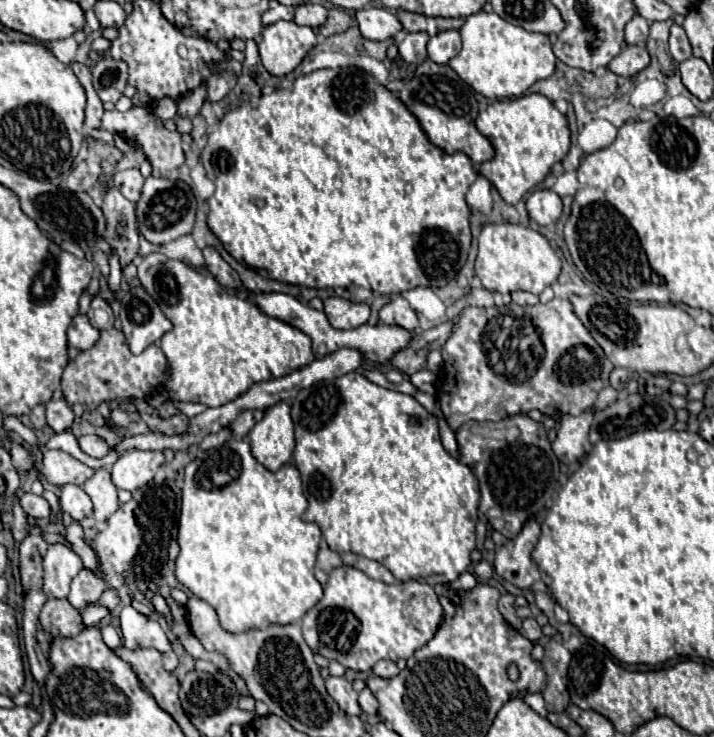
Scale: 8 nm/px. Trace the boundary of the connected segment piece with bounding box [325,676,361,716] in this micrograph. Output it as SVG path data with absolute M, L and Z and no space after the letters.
M329 676L325 680L325 688L329 692L329 696L347 712L347 714L361 714L359 702L357 702L357 692L351 688L351 684L345 678L337 678L337 676Z

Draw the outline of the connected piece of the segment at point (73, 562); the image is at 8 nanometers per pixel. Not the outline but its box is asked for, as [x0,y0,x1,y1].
[43,544,83,598]

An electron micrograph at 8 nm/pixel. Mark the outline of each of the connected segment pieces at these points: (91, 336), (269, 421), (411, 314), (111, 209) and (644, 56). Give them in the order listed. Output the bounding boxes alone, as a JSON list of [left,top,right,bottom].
[[67,314,99,350],[249,400,295,472],[379,296,419,330],[101,188,139,266],[607,44,649,78]]

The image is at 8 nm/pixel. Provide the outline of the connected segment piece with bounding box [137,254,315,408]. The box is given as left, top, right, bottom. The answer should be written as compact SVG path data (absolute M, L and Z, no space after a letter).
M163 254L141 258L137 272L143 288L173 322L173 330L161 338L161 350L171 366L163 386L173 400L223 406L257 382L283 378L315 360L305 332L265 316L253 302L225 290L211 274L199 274Z

